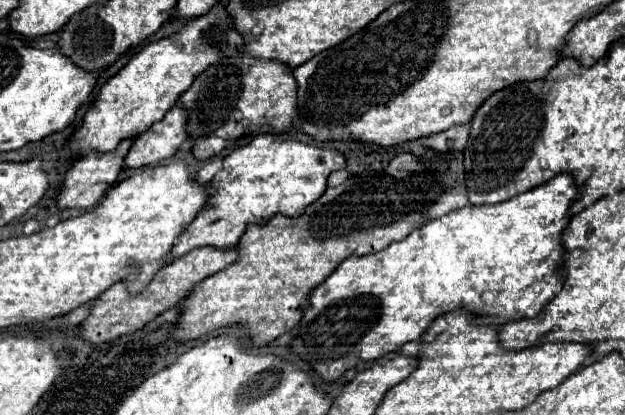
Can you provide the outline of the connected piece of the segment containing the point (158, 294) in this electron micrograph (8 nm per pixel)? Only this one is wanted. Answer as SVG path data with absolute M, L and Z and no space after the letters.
M200 247L200 249L192 249L190 253L186 253L184 257L174 259L174 263L162 267L156 277L152 279L152 283L148 283L148 287L142 289L140 295L130 297L128 289L126 289L126 281L120 281L116 285L112 285L108 291L104 291L94 305L90 307L88 317L80 323L80 337L94 345L100 347L104 343L110 343L122 335L134 333L138 329L142 329L148 321L156 319L160 313L164 313L166 309L176 307L186 293L192 289L192 285L204 281L206 277L214 275L216 271L222 271L224 267L228 267L230 263L234 263L238 259L238 251L236 249L214 249L214 247Z

